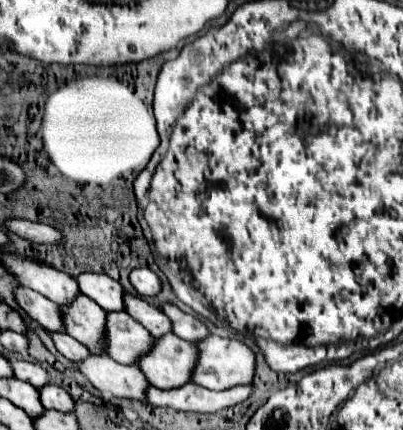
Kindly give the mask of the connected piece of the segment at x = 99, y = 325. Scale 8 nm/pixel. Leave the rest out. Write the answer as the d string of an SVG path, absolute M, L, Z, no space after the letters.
M77 295L71 303L61 305L59 313L67 335L83 343L95 355L101 355L103 333L105 333L105 311L95 305L89 297Z

